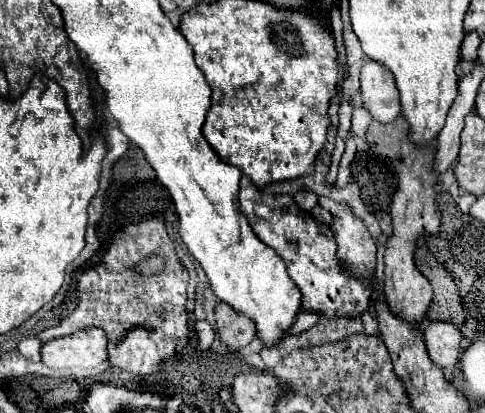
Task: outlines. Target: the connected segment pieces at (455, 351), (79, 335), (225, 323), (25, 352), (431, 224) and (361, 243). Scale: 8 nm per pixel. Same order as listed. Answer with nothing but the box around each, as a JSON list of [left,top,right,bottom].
[[424,322,462,366],[42,328,108,368],[216,302,256,350],[18,338,42,362],[366,116,440,326],[320,198,376,276]]

